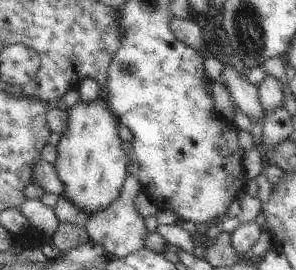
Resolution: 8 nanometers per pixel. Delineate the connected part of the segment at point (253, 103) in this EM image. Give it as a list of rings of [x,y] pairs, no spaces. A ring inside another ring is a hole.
[[[224,64],[220,82],[227,88],[233,102],[249,118],[255,118],[262,124],[264,109],[258,99],[258,85],[247,80],[247,76],[240,67],[231,67]]]

